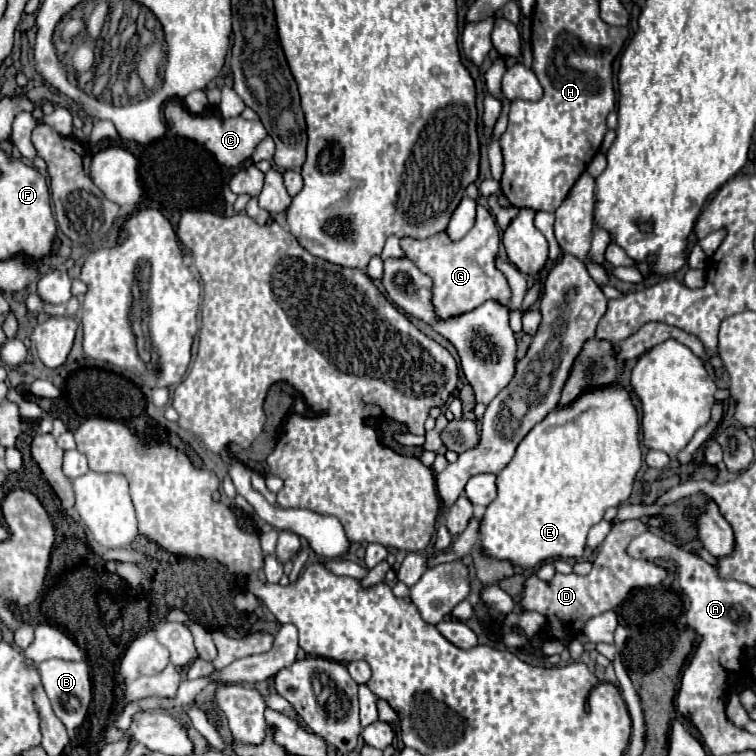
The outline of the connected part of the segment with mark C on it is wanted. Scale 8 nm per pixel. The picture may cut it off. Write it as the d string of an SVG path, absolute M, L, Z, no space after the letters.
M170 98L166 102L166 106L163 107L163 113L166 124L168 124L168 130L172 134L190 138L198 144L206 146L218 158L218 162L222 162L222 166L226 166L226 168L240 166L244 160L248 160L254 154L256 146L266 138L266 130L264 130L260 120L244 120L240 116L220 120L220 118L214 118L214 116L190 114L184 108L183 101L178 98Z

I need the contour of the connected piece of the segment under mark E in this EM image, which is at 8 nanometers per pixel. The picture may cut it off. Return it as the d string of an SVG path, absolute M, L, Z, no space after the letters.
M618 382L616 384L610 384L610 386L602 386L602 388L590 388L590 390L584 390L574 402L566 404L566 406L556 406L554 410L550 410L546 414L546 418L542 422L538 422L526 436L524 440L518 444L516 448L516 454L512 458L512 462L496 476L496 486L498 486L498 496L494 498L494 502L484 510L484 516L482 516L482 526L480 526L480 532L482 532L482 546L484 550L494 556L494 558L502 558L502 560L510 560L510 562L516 562L520 564L522 568L536 568L540 566L544 560L548 558L580 558L582 552L584 552L584 546L586 546L586 536L588 536L588 530L592 526L596 526L604 512L610 508L610 506L618 506L622 502L626 502L632 494L632 484L634 484L634 478L638 474L642 466L642 452L640 452L640 424L638 424L638 412L636 412L636 406L632 402L632 394L628 388L620 386Z

